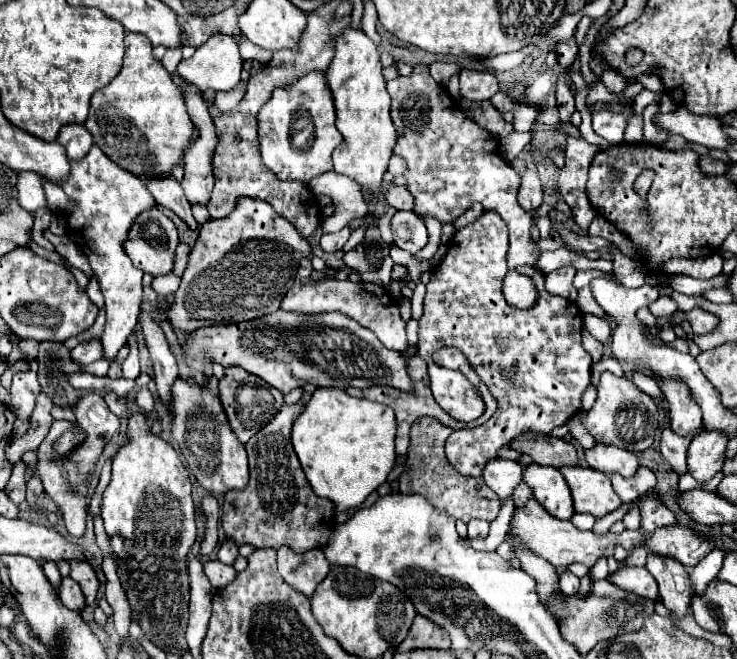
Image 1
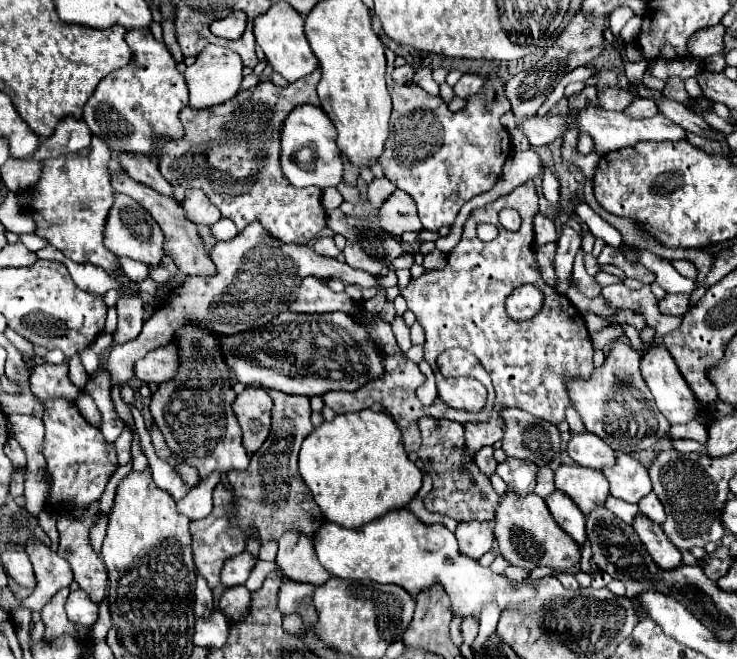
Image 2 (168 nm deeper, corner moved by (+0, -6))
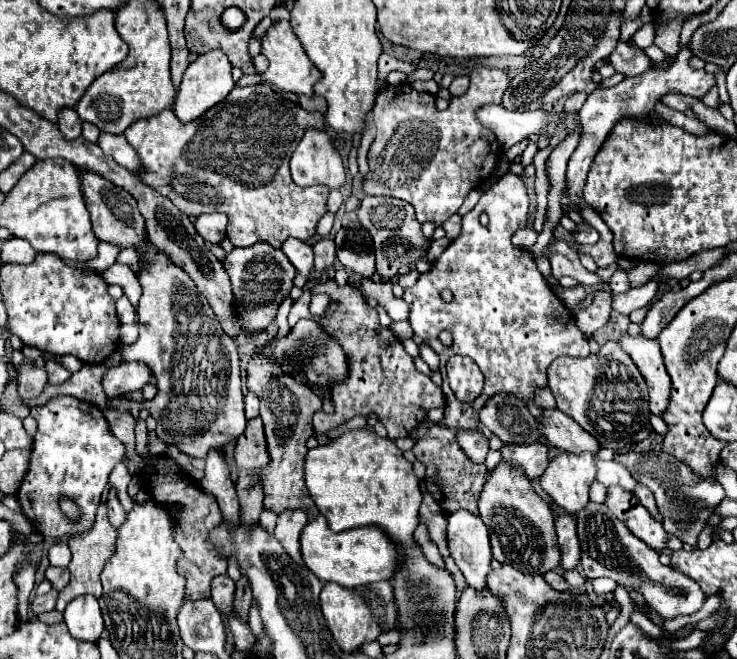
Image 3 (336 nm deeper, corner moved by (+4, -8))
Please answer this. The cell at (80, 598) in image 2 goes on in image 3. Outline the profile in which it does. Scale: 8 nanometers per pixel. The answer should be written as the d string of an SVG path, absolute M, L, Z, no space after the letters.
M83 595L79 599L73 599L65 609L65 623L69 627L69 633L75 639L97 643L101 637L105 625L101 617L101 609L95 597Z

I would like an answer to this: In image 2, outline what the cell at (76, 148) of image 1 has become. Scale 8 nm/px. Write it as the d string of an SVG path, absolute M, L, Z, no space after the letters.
M67 117L55 127L55 133L49 139L41 141L41 147L35 151L33 159L51 159L65 153L77 153L81 149L87 149L89 143L91 131L87 129L87 123Z

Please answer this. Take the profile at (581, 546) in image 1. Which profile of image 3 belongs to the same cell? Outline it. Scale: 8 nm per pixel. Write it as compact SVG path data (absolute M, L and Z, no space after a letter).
M499 463L493 471L487 473L485 487L479 495L479 515L483 523L489 529L489 539L491 539L491 549L493 549L493 559L497 559L503 565L511 565L519 571L527 573L547 573L559 567L559 545L555 543L555 517L551 507L533 491L531 481L527 479L525 471L521 467L511 467L509 463Z

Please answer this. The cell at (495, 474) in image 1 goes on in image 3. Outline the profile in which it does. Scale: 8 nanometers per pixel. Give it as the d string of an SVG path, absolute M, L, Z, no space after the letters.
M451 429L455 435L459 447L463 453L473 461L473 463L483 463L489 451L489 441L481 431L471 431L471 429Z

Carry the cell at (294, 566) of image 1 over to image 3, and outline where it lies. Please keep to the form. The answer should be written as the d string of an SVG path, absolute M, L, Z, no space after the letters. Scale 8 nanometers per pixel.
M285 509L277 515L277 527L275 537L279 543L283 543L285 551L291 555L291 559L301 563L301 551L299 551L299 535L303 527L307 525L307 513L299 509Z

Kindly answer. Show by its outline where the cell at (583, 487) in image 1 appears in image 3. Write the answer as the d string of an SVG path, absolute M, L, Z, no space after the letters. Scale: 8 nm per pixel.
M559 453L555 459L549 461L549 467L545 469L545 473L541 475L541 487L545 493L549 493L553 497L553 501L563 507L567 513L575 513L579 511L579 507L587 505L587 491L591 487L591 483L595 481L595 459L591 453Z

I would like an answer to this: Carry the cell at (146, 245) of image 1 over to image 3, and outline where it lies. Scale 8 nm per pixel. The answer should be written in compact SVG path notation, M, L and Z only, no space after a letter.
M79 169L81 175L81 191L83 191L83 199L85 205L91 213L91 221L93 221L93 231L97 235L97 239L101 241L109 241L121 247L135 247L137 243L141 243L141 239L145 239L145 219L141 217L139 209L137 209L137 201L123 191L121 187L113 185L111 181L107 181L105 177L93 173L93 171L85 171Z

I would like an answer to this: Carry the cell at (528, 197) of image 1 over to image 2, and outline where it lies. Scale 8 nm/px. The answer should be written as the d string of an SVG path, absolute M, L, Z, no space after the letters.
M541 211L535 213L533 217L533 231L535 231L535 241L539 241L539 245L543 245L543 241L557 241L553 221L547 219Z

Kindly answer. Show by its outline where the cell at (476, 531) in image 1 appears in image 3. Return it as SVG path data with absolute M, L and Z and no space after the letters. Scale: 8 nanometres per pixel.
M455 511L447 525L449 553L465 575L467 585L485 587L485 577L491 571L491 547L485 523L471 511Z

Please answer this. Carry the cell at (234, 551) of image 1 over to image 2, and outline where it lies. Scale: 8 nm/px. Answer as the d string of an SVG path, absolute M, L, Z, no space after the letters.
M247 551L227 559L221 569L221 583L223 585L243 585L249 577L251 569L255 567L255 563L257 563L257 559Z

